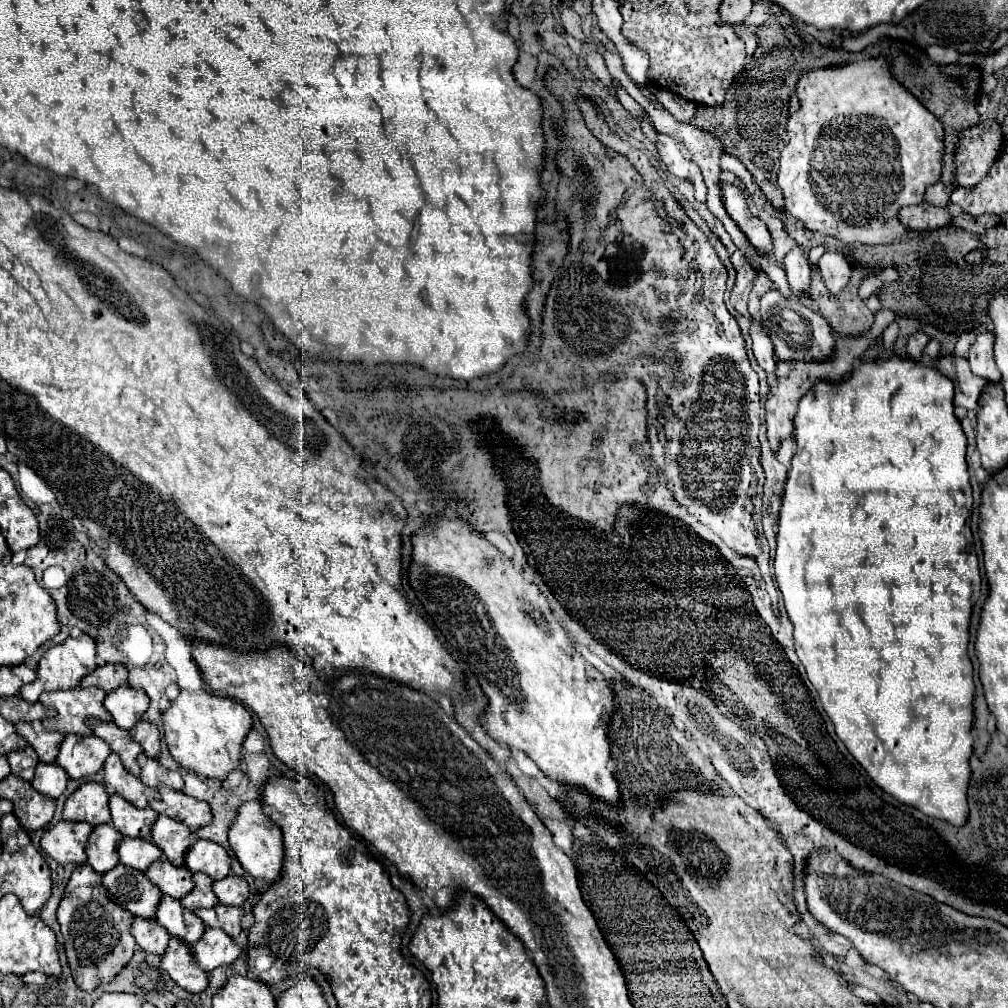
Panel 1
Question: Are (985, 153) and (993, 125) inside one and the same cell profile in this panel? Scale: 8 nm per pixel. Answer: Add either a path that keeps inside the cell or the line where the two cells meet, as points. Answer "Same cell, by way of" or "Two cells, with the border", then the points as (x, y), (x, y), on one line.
Same cell, by way of (995, 140)

